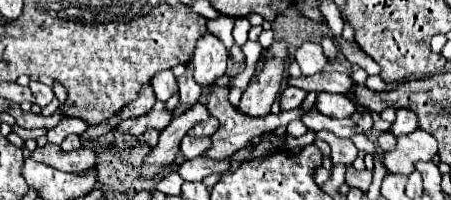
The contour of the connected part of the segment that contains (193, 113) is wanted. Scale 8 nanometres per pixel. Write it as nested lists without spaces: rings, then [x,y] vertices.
[[[197,102],[187,112],[183,112],[177,118],[173,118],[171,124],[159,134],[157,146],[145,158],[145,162],[143,162],[145,166],[141,168],[141,176],[153,178],[155,174],[161,174],[163,168],[169,162],[175,160],[175,154],[179,150],[179,142],[187,134],[187,130],[193,128],[195,124],[207,120],[207,118],[211,118],[211,114],[209,114],[209,110],[207,110],[207,106],[203,102]]]

